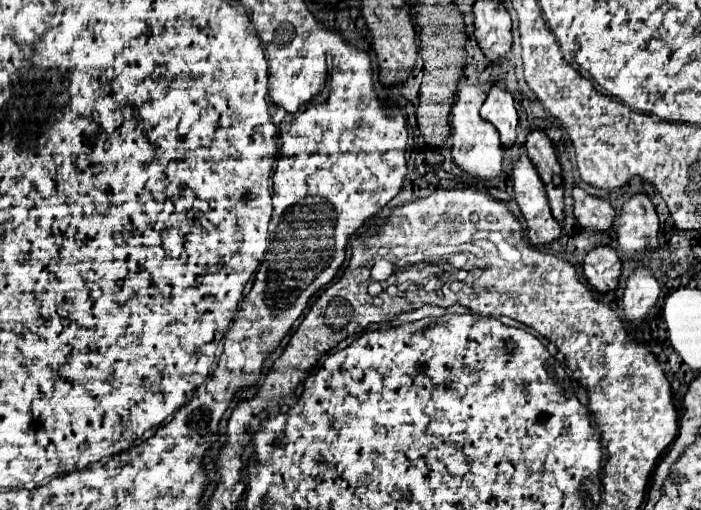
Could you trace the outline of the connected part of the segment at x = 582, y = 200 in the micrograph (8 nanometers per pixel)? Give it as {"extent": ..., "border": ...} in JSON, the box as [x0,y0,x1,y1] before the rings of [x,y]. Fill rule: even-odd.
{"extent":[574,189,616,231],"border":[[[574,189],[574,215],[578,223],[588,231],[608,231],[614,223],[616,211],[608,201],[588,195],[584,189]]]}

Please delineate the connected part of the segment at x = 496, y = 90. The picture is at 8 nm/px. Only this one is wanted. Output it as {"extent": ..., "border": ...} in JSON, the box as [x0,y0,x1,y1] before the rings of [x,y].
{"extent":[480,85,518,149],"border":[[[500,85],[490,87],[490,93],[480,109],[480,117],[496,127],[496,131],[500,133],[502,149],[510,149],[514,145],[518,115],[512,95],[506,93]]]}

